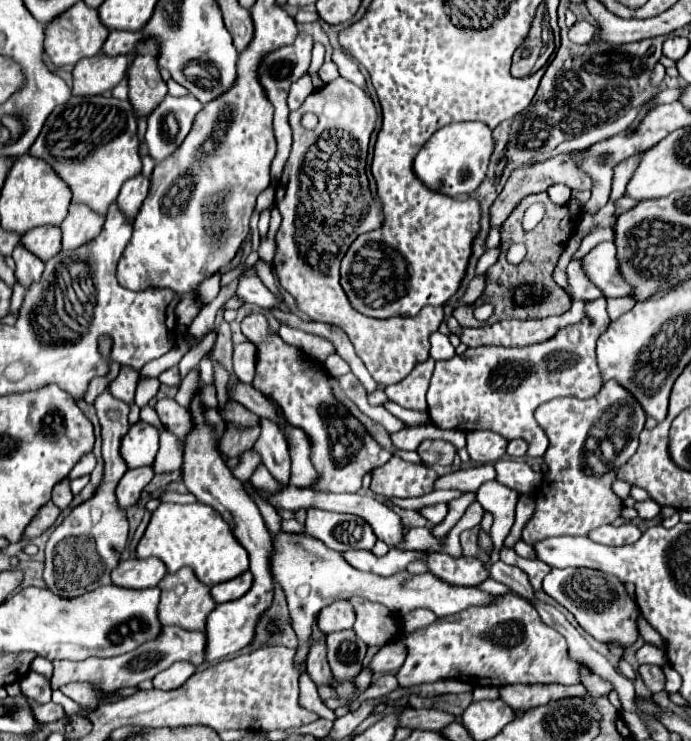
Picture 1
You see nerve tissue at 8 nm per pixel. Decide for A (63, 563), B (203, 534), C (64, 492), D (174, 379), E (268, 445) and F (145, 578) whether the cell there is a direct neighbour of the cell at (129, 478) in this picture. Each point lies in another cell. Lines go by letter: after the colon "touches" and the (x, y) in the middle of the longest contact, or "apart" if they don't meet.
A: touches (115, 492)
B: apart
C: apart
D: apart
E: apart
F: apart

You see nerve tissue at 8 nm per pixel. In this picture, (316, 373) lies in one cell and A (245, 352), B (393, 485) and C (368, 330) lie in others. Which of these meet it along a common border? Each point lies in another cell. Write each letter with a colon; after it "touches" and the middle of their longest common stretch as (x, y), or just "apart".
A: touches (255, 359)
B: touches (383, 464)
C: apart

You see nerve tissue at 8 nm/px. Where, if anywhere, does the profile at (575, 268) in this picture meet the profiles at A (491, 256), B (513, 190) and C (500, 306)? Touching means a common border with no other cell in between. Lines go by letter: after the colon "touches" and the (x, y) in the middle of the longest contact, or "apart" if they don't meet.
A: apart
B: apart
C: touches (569, 294)

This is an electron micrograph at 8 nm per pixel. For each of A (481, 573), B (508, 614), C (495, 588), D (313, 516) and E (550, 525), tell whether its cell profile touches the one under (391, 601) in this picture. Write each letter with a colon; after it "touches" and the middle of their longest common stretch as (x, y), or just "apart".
A: touches (449, 582)
B: touches (467, 608)
C: touches (486, 591)
D: touches (322, 543)
E: apart

